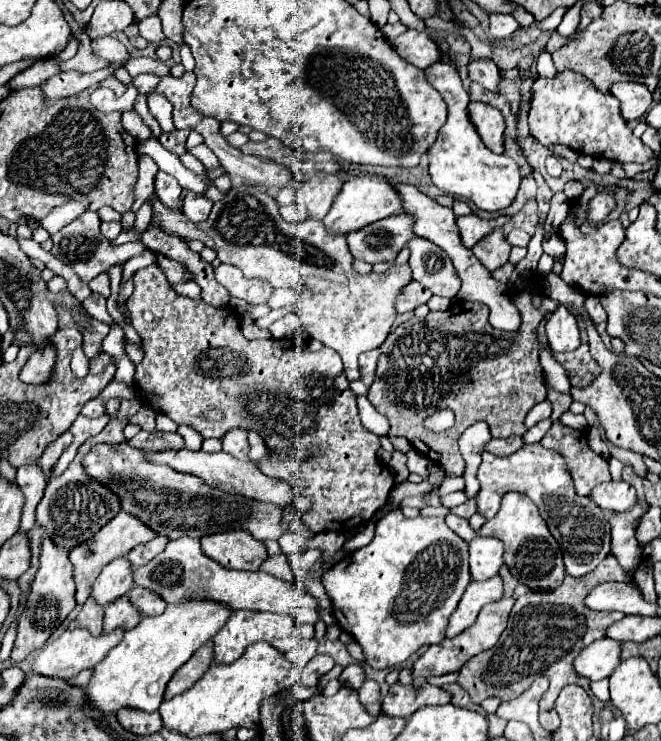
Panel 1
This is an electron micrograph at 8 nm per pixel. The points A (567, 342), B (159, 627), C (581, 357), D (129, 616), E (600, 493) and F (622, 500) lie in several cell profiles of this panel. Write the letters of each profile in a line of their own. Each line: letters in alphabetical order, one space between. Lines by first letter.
A
B
C
D
E F

